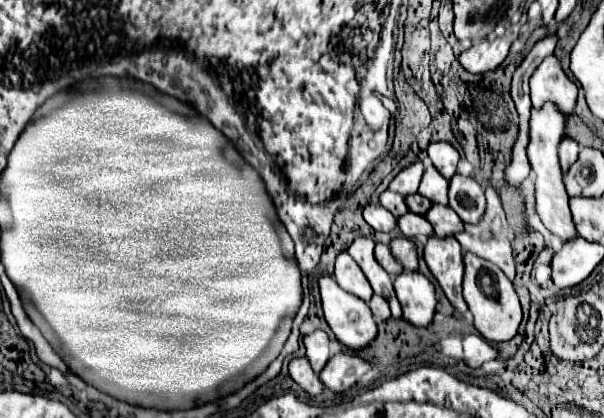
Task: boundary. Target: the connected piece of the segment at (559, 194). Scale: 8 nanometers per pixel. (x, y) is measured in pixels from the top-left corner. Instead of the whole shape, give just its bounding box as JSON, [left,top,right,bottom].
[528,102,578,242]

